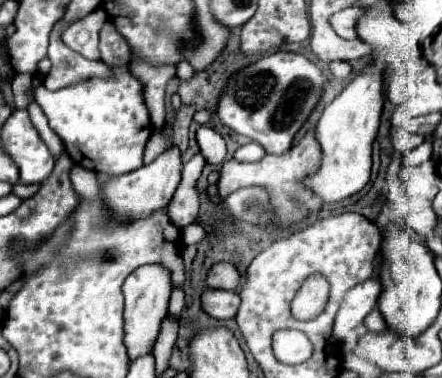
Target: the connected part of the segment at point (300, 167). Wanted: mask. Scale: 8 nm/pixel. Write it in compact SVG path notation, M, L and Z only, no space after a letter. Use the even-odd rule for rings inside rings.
M310 131L298 145L294 145L290 151L286 151L282 155L264 155L264 159L260 159L256 163L240 163L236 159L224 161L224 165L220 167L218 193L224 199L226 195L230 195L230 191L236 191L238 187L248 187L248 185L270 187L270 201L274 203L274 211L278 211L278 219L274 219L274 225L286 227L286 225L298 223L304 217L308 217L310 213L318 211L322 205L322 203L318 203L318 199L314 199L314 195L310 195L310 191L306 191L300 185L302 175L310 175L310 171L314 171L314 167L318 167L320 155L322 153L318 151L318 145L314 143L314 135ZM292 205L302 207L304 213L292 213Z

